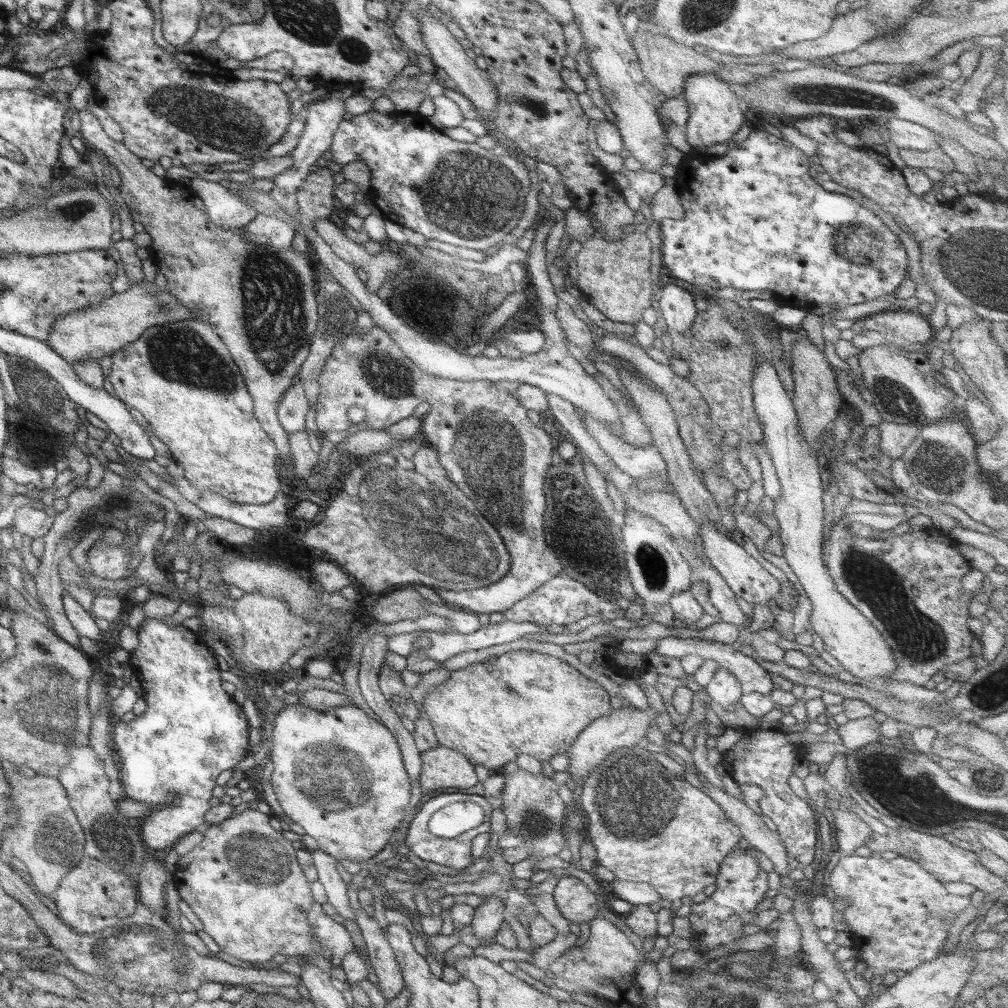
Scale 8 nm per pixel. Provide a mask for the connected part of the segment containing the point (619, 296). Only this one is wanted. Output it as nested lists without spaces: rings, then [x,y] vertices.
[[[635,231],[623,234],[615,242],[607,242],[595,232],[593,238],[581,243],[581,249],[575,254],[580,294],[610,321],[630,325],[642,321],[641,313],[651,307],[650,255],[651,244],[644,233]]]

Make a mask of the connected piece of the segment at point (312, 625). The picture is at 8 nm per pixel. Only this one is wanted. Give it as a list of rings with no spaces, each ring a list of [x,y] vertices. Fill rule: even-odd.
[[[246,592],[235,599],[231,612],[239,619],[244,630],[244,644],[238,652],[261,673],[265,671],[279,671],[281,665],[291,658],[293,653],[301,648],[313,648],[317,636],[323,632],[320,622],[310,620],[306,622],[302,616],[293,616],[289,607],[282,600]]]

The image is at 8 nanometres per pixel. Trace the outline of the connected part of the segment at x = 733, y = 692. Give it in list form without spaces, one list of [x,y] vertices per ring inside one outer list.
[[[719,667],[705,686],[705,692],[708,694],[710,702],[718,704],[725,712],[727,712],[726,706],[738,706],[739,698],[742,696],[739,682]]]

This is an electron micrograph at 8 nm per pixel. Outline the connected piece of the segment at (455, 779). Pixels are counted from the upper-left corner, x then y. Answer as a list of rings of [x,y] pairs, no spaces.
[[[438,744],[421,752],[420,757],[421,770],[417,783],[423,794],[434,789],[469,788],[479,782],[468,758],[456,750]]]

